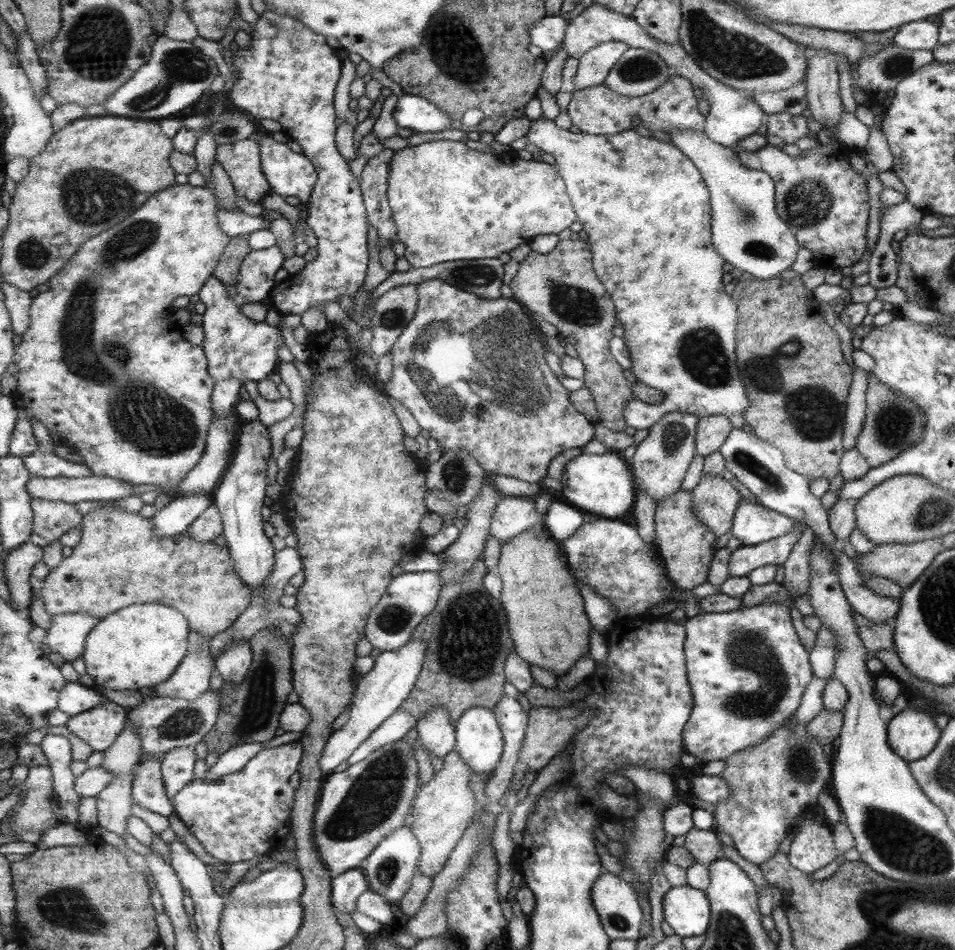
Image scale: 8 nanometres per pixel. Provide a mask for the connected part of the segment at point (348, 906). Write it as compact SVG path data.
M358 866L331 879L331 902L341 914L351 914L356 908L355 899L368 888L365 874Z

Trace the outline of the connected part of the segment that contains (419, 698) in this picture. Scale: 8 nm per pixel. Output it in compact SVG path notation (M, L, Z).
M483 555L466 576L442 586L436 608L411 634L410 640L427 644L425 664L414 689L398 710L409 712L416 721L431 708L443 706L449 714L449 722L454 724L467 709L475 706L493 709L504 696L506 656L514 650L514 644L509 638L505 608L483 587L487 571L482 561Z

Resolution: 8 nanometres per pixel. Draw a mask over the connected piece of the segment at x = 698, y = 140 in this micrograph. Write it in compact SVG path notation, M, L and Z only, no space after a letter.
M670 130L671 143L694 163L705 179L711 202L711 238L714 249L735 268L753 275L756 279L769 280L790 268L795 260L798 247L787 225L777 216L774 208L774 184L767 173L749 170L743 166L736 152L706 138L695 130Z

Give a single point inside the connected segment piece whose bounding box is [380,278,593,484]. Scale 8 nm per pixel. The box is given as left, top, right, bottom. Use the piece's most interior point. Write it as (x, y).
(495, 399)

